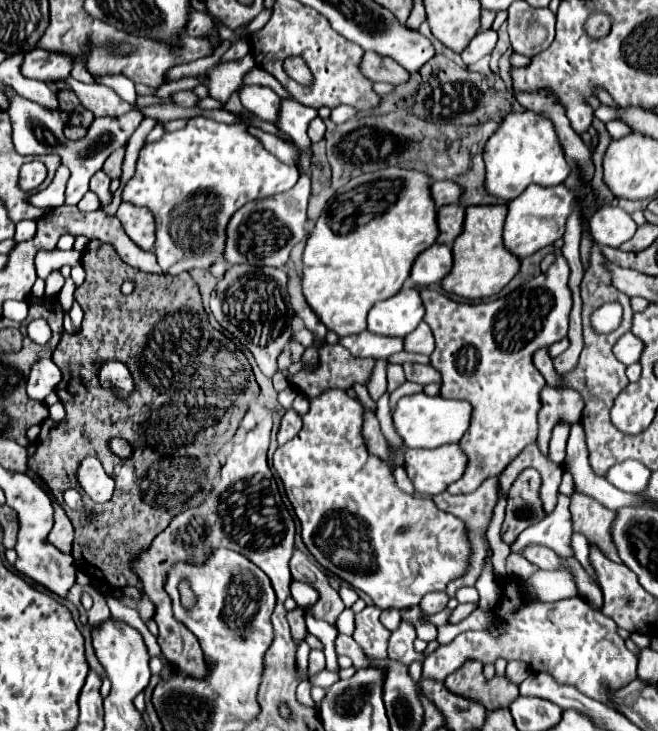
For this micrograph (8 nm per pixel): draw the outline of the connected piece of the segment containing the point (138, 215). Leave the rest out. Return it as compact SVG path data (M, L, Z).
M131 204L119 206L117 218L121 220L127 236L141 248L151 250L155 242L155 220L147 208L137 208Z

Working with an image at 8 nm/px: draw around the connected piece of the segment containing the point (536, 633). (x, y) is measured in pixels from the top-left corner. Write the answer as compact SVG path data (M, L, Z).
M507 580L501 604L497 606L497 614L505 622L505 634L499 638L493 638L487 632L459 634L453 642L439 646L433 654L427 654L421 660L421 680L433 678L441 682L451 672L461 668L467 658L475 658L487 664L501 656L505 660L523 660L535 672L547 672L559 684L575 686L585 696L617 710L613 702L609 702L611 694L637 678L637 658L631 650L627 650L623 638L617 636L617 624L599 610L589 608L589 604L579 596L557 602L525 604L517 582Z

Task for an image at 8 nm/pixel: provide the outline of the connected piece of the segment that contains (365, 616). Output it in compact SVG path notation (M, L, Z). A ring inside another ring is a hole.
M367 606L363 612L355 614L353 640L365 650L367 656L387 658L387 640L391 636L379 620L381 610L377 606Z

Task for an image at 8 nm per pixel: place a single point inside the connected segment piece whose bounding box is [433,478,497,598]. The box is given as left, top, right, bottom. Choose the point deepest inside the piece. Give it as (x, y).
(474, 509)

